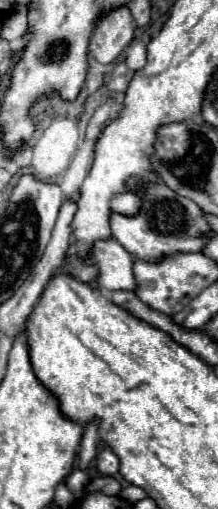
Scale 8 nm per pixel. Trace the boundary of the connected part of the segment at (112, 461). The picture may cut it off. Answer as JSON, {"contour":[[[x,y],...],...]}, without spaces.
{"contour":[[[104,447],[98,457],[96,457],[96,463],[98,463],[98,471],[104,473],[104,475],[116,475],[118,473],[118,457],[112,453],[110,447]]]}

